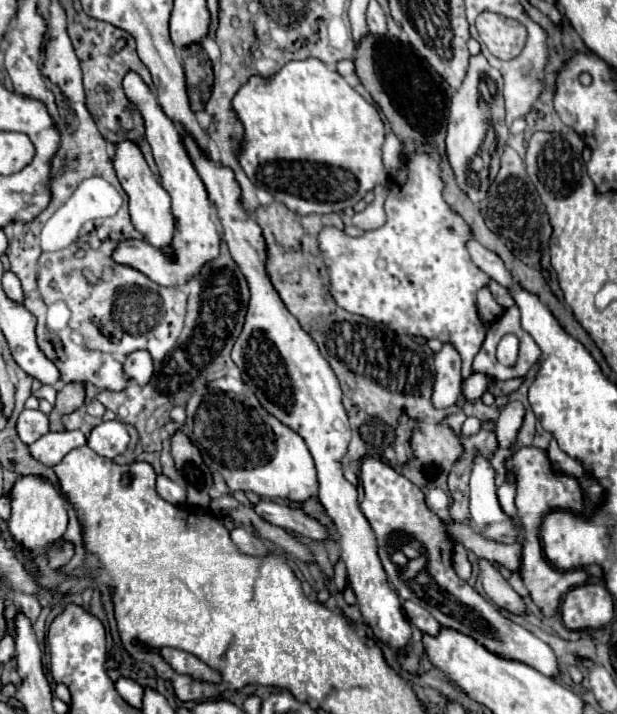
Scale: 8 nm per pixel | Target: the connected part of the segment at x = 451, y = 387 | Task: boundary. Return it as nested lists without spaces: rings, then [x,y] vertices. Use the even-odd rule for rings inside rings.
[[[445,344],[441,348],[439,354],[435,354],[435,384],[433,384],[433,396],[431,402],[435,408],[449,408],[457,402],[459,394],[461,394],[461,356],[457,354],[457,350],[453,350],[453,346]]]

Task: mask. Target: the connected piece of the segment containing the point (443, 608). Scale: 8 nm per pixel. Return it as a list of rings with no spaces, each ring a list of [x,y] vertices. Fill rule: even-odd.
[[[373,456],[361,460],[359,480],[365,490],[365,498],[359,504],[361,512],[375,532],[379,560],[387,572],[387,580],[403,600],[423,606],[439,624],[453,626],[455,630],[477,638],[487,650],[493,650],[503,658],[525,662],[545,676],[557,676],[557,658],[551,646],[503,616],[493,602],[487,602],[455,574],[451,560],[453,542],[447,536],[441,518],[425,506],[423,494],[413,482],[381,458]]]

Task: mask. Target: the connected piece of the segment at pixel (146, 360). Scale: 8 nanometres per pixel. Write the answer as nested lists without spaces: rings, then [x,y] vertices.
[[[137,350],[127,356],[123,364],[123,372],[129,380],[137,382],[139,386],[145,386],[153,374],[153,360],[147,350]]]

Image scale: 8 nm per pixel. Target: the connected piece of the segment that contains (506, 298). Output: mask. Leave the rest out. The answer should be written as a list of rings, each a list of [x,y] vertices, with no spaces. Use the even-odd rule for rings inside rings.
[[[491,282],[489,284],[489,288],[491,288],[491,292],[493,292],[493,296],[497,298],[497,302],[501,302],[501,306],[503,308],[509,308],[511,304],[513,304],[513,298],[511,298],[511,294],[509,294],[509,290],[505,288],[505,286],[501,286],[499,282]]]

